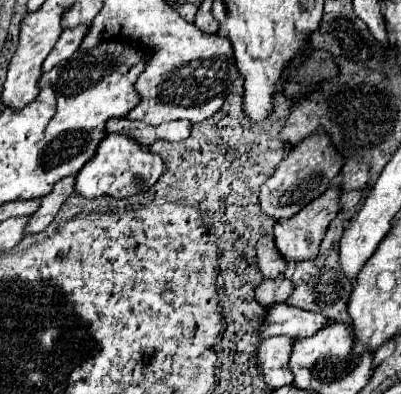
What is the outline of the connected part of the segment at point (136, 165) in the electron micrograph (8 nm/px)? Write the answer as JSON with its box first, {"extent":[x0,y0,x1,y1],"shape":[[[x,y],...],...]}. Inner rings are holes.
{"extent":[76,134,166,198],"shape":[[[108,134],[96,152],[96,156],[78,172],[76,176],[76,192],[84,198],[98,198],[98,196],[112,196],[112,198],[126,198],[138,192],[146,192],[152,188],[158,178],[166,172],[164,160],[144,148],[130,136],[122,134]]]}

